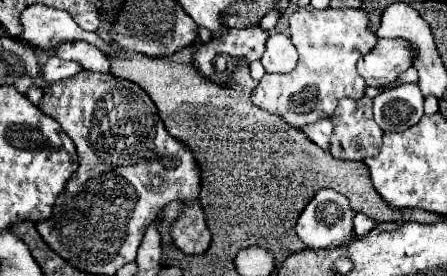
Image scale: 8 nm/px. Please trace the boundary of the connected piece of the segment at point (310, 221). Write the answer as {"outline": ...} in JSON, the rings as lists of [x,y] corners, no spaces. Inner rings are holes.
{"outline":[[[322,188],[300,214],[298,224],[296,224],[296,234],[312,250],[336,248],[352,238],[352,234],[354,234],[352,222],[354,222],[354,210],[350,206],[350,200],[344,194],[340,196],[340,192],[336,192],[332,188]]]}

